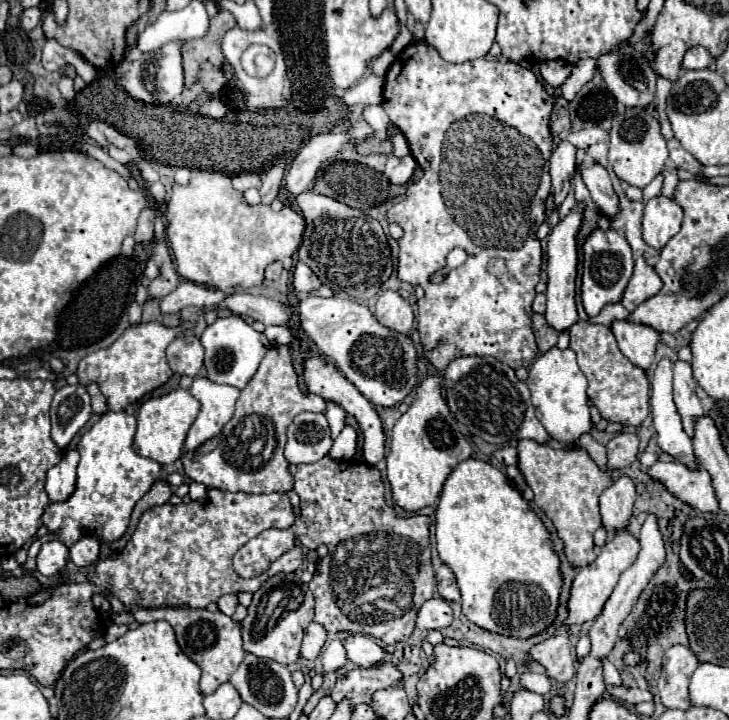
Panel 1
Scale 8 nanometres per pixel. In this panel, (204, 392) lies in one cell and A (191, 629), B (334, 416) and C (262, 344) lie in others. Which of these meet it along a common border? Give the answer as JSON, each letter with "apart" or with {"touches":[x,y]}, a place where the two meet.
{"A":"apart","B":"apart","C":{"touches":[220,383]}}

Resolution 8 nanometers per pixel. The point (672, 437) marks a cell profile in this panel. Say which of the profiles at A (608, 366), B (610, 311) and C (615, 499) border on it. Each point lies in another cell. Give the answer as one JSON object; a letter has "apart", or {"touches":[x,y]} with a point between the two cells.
{"A":{"touches":[648,399]},"B":"apart","C":"apart"}

